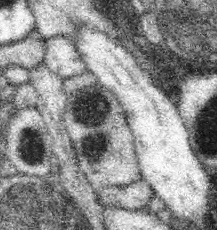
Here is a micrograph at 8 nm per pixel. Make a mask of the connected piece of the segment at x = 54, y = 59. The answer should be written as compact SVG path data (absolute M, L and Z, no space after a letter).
M56 36L45 40L43 63L62 79L80 75L87 70L86 64L74 41L64 36Z

